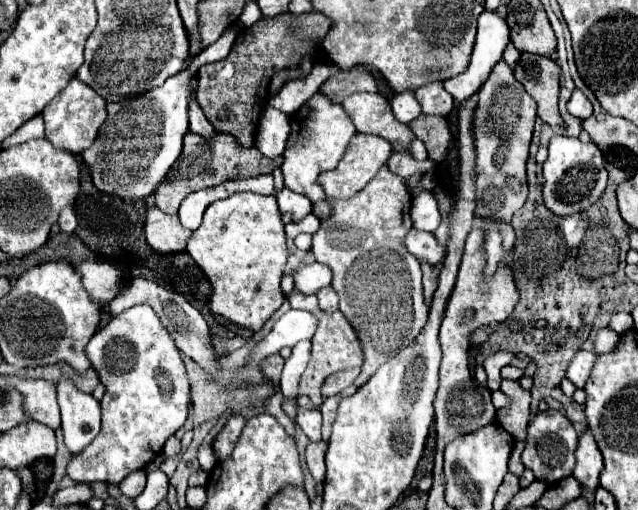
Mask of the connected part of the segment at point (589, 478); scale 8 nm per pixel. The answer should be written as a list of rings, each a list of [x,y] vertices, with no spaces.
[[[587,430],[579,436],[579,446],[575,450],[577,466],[573,470],[573,478],[581,484],[583,490],[595,492],[599,488],[599,474],[603,470],[603,456],[593,440],[593,434]]]

